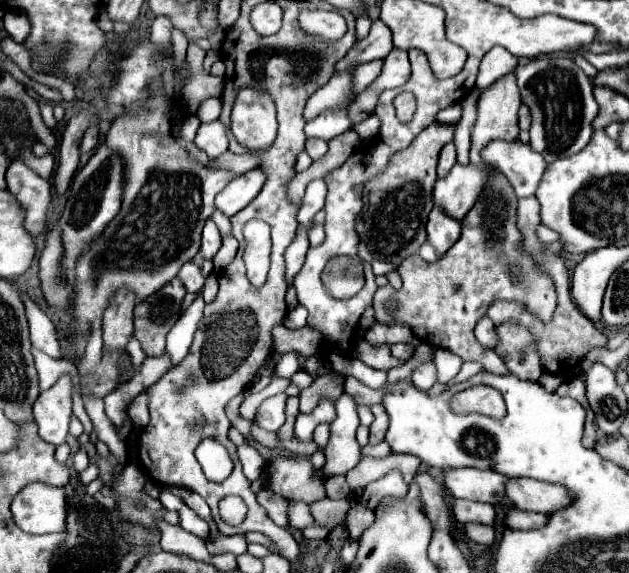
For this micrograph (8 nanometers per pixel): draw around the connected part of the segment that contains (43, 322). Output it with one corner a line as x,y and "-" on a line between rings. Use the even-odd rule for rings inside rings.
21,292
21,296
23,296
23,302
25,302
27,322
29,322
29,330
31,330
31,344
35,348
43,350
45,354
53,356
53,358
63,358
53,322
47,318
47,314
25,292

